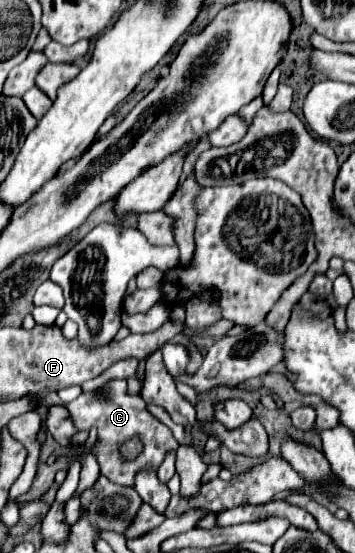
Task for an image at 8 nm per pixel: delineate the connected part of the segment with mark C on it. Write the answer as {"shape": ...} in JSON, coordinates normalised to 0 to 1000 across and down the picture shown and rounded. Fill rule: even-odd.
{"shape":[[[327,685],[327,689],[304,689],[299,711],[293,711],[293,725],[270,722],[265,711],[237,711],[225,714],[225,722],[214,722],[214,729],[192,729],[192,743],[203,750],[203,758],[214,761],[214,772],[225,779],[254,779],[259,772],[276,776],[276,805],[265,812],[270,830],[282,834],[282,852],[293,863],[304,863],[315,873],[327,877],[349,877],[349,881],[377,881],[377,866],[389,855],[400,855],[406,848],[445,848],[451,837],[462,834],[468,819],[496,816],[501,801],[485,790],[479,776],[468,769],[456,769],[445,758],[434,758],[417,743],[411,743],[411,729],[394,714],[366,714],[355,703],[355,689]],[[389,790],[406,805],[406,816],[377,830],[377,834],[344,834],[344,826],[332,823],[332,805],[349,801],[355,794]]]}

